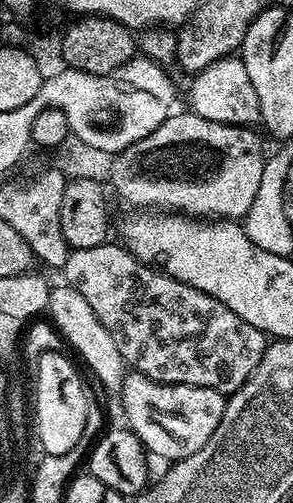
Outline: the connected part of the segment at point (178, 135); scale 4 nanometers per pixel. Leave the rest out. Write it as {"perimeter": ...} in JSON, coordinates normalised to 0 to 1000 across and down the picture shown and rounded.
{"perimeter":[[[628,221],[628,225],[601,223],[594,229],[570,233],[563,245],[549,245],[549,252],[536,252],[536,260],[522,260],[509,268],[495,268],[495,276],[481,276],[468,284],[454,284],[440,292],[427,292],[413,304],[389,306],[386,318],[392,320],[379,328],[379,368],[372,360],[372,376],[396,384],[427,406],[447,408],[433,412],[457,412],[474,419],[580,419],[587,423],[621,423],[645,431],[662,431],[669,435],[829,435],[840,433],[850,412],[863,412],[863,396],[877,396],[877,372],[891,364],[891,340],[898,338],[898,322],[904,318],[904,302],[898,304],[898,288],[884,282],[884,272],[867,262],[867,254],[846,252],[840,249],[771,249],[768,245],[727,245],[713,237],[686,237],[669,225],[648,221]]]}

